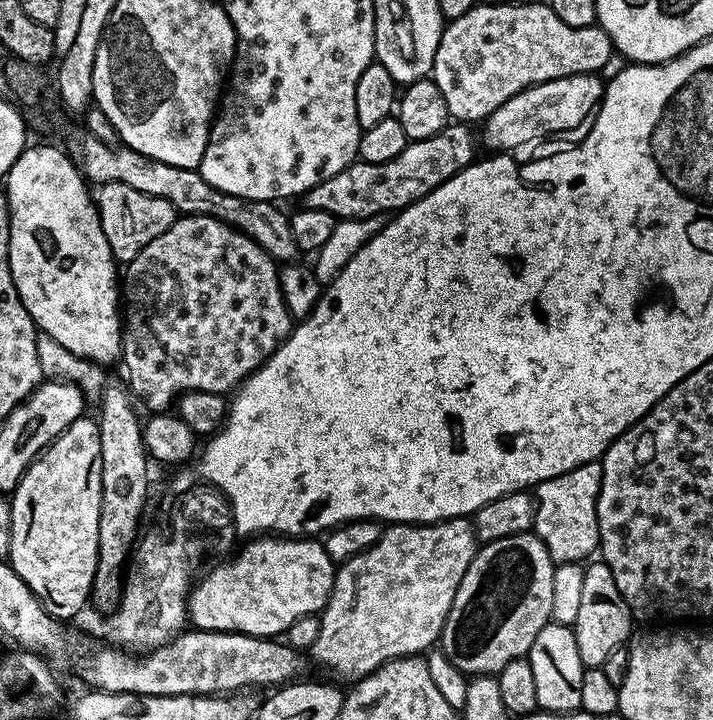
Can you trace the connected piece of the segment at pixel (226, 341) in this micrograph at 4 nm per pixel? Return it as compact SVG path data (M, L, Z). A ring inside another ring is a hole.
M181 215L154 242L147 244L137 256L127 261L128 273L122 276L122 365L128 371L127 387L141 405L145 404L149 413L167 412L186 392L219 392L231 393L240 387L265 360L271 358L274 350L288 337L294 327L292 316L284 301L280 289L280 274L277 261L267 256L246 234L242 234L230 224L224 224L212 216Z

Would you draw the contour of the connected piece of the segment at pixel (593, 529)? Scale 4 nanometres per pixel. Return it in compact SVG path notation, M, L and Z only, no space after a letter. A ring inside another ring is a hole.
M583 464L561 476L535 485L536 537L546 546L553 565L579 564L587 561L588 555L595 553L600 546L598 534L598 514L596 499L600 493L602 470L600 464Z

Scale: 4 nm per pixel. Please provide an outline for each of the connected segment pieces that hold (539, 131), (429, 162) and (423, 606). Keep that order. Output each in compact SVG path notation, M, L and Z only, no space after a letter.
M589 74L558 78L522 90L514 94L514 98L502 102L502 106L495 108L487 120L483 121L483 147L485 144L486 147L492 148L488 150L516 150L512 148L524 148L535 140L544 140L547 136L558 135L559 132L579 133L600 107L605 87L605 81L599 75Z
M450 122L438 134L425 140L408 143L406 150L390 162L371 164L365 160L348 164L318 186L314 186L302 197L303 207L326 210L331 216L353 220L363 216L392 214L410 206L423 196L429 196L442 182L449 180L455 172L470 166L478 156L478 136L464 122Z
M455 516L439 524L389 523L374 546L337 567L328 605L319 613L320 633L310 656L326 671L355 682L381 668L387 660L427 653L439 641L462 574L466 574L477 551L476 529L466 516Z

